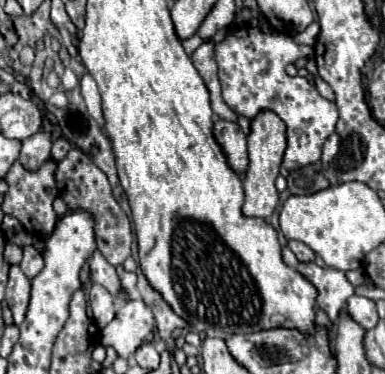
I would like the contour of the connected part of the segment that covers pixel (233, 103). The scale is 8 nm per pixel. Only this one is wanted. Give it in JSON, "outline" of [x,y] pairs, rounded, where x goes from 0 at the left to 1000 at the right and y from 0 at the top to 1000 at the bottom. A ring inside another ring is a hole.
{"outline":[[[618,78],[561,120],[566,206],[577,222],[577,259],[587,281],[644,318],[660,318],[670,297],[701,291],[743,329],[748,393],[732,441],[753,457],[810,441],[831,425],[847,366],[868,350],[878,324],[878,291],[862,270],[847,270],[816,227],[790,206],[748,206],[743,174],[774,152],[810,152],[816,131],[764,115],[758,99],[727,88],[686,94],[675,78]]]}

